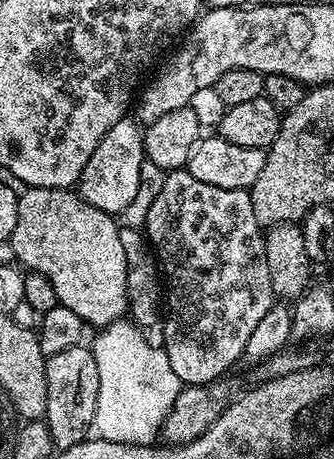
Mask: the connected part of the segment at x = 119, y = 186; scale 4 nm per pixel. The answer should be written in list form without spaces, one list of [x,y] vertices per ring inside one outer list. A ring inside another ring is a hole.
[[[132,116],[121,118],[103,139],[99,139],[99,147],[87,159],[87,167],[83,167],[83,175],[77,182],[76,192],[91,207],[99,207],[99,211],[114,215],[124,214],[125,209],[135,199],[135,191],[141,186],[141,168],[147,160],[145,156],[145,135],[142,126]]]

